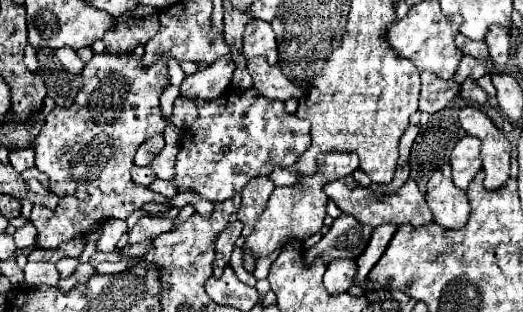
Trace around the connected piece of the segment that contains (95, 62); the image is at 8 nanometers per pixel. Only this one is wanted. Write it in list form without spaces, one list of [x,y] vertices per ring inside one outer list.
[[[100,53],[94,55],[84,67],[82,79],[82,91],[78,93],[74,105],[70,109],[56,107],[50,115],[46,115],[46,123],[34,141],[36,167],[48,175],[50,189],[60,197],[54,211],[33,206],[29,221],[38,229],[36,245],[40,249],[56,249],[70,239],[86,237],[92,227],[104,223],[106,219],[128,219],[144,203],[170,203],[152,189],[134,183],[130,177],[130,167],[134,165],[138,147],[154,133],[162,133],[166,127],[164,119],[160,117],[158,97],[162,87],[168,85],[168,67],[164,63],[156,63],[150,69],[144,69],[134,55]]]

